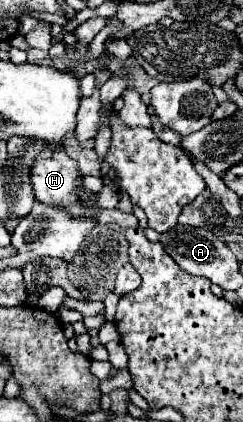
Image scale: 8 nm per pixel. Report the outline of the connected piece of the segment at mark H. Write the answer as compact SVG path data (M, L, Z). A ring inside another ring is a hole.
M44 148L44 152L36 158L36 166L30 172L30 178L32 178L32 186L34 186L34 194L36 194L38 202L42 202L46 206L54 206L54 208L64 208L66 214L70 214L72 218L94 218L96 224L116 222L122 228L126 228L126 226L138 226L138 220L136 220L134 214L124 214L120 210L116 210L116 212L90 210L90 208L86 208L86 206L80 204L78 186L80 186L82 174L78 170L78 164L72 158L68 158L68 154L64 150L52 152L50 148Z

